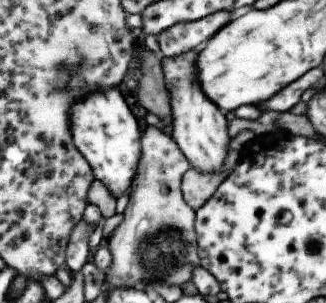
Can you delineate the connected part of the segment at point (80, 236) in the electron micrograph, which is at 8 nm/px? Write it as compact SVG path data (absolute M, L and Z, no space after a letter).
M83 219L73 226L66 247L65 258L65 268L70 273L78 272L87 263L90 248L88 244L89 236L95 228L93 224L87 223Z

